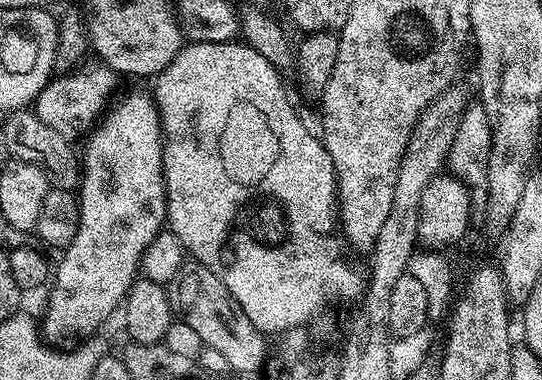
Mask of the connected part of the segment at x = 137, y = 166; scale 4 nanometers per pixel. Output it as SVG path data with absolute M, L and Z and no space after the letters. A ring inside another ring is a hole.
M148 93L145 94L129 94L122 102L114 101L113 110L112 106L106 109L103 117L84 139L85 154L83 150L79 162L79 232L75 232L75 240L71 240L71 244L60 255L61 263L58 266L56 263L55 277L51 282L53 291L45 306L45 319L40 319L39 322L42 339L50 347L62 352L92 339L96 335L93 333L116 310L118 313L133 283L139 278L145 250L167 222L163 168L165 144L161 113L157 110L156 101Z

